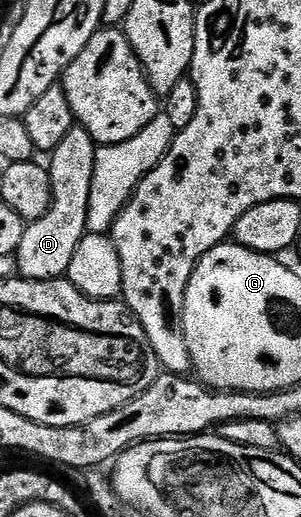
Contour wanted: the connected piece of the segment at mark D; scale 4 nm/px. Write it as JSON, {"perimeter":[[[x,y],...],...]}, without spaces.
{"perimeter":[[[80,125],[74,127],[71,132],[54,148],[46,165],[50,184],[52,185],[52,203],[46,212],[38,220],[27,223],[24,227],[22,244],[18,244],[16,253],[16,269],[19,277],[29,278],[35,282],[49,282],[51,278],[64,278],[70,268],[70,259],[74,257],[74,248],[84,239],[88,233],[88,209],[90,208],[90,180],[94,180],[94,156],[96,155],[97,144],[86,132],[86,128]]]}

